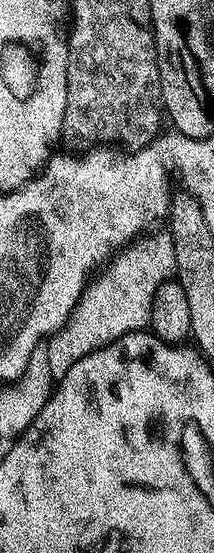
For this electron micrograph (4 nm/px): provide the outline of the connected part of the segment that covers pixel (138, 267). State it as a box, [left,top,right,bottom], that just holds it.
[48,233,177,381]

